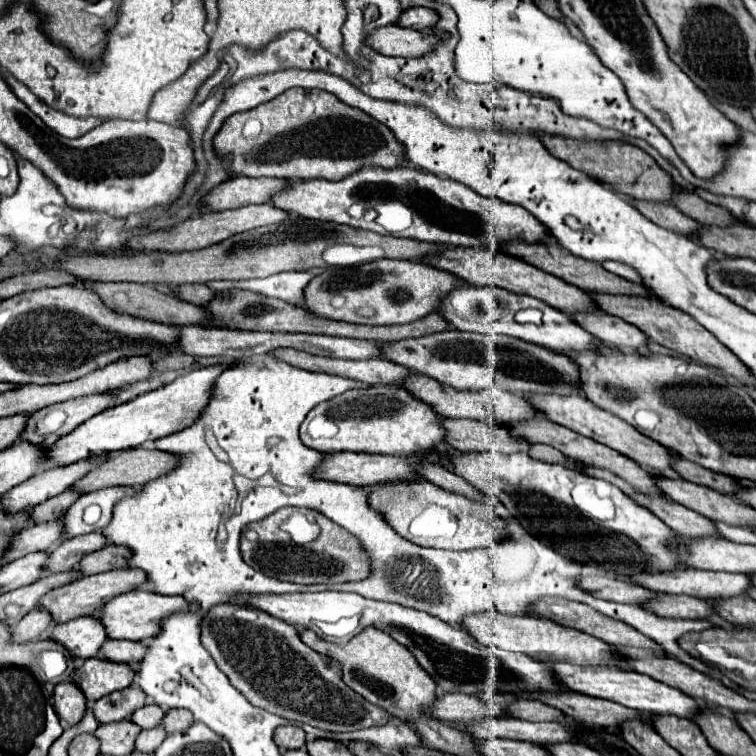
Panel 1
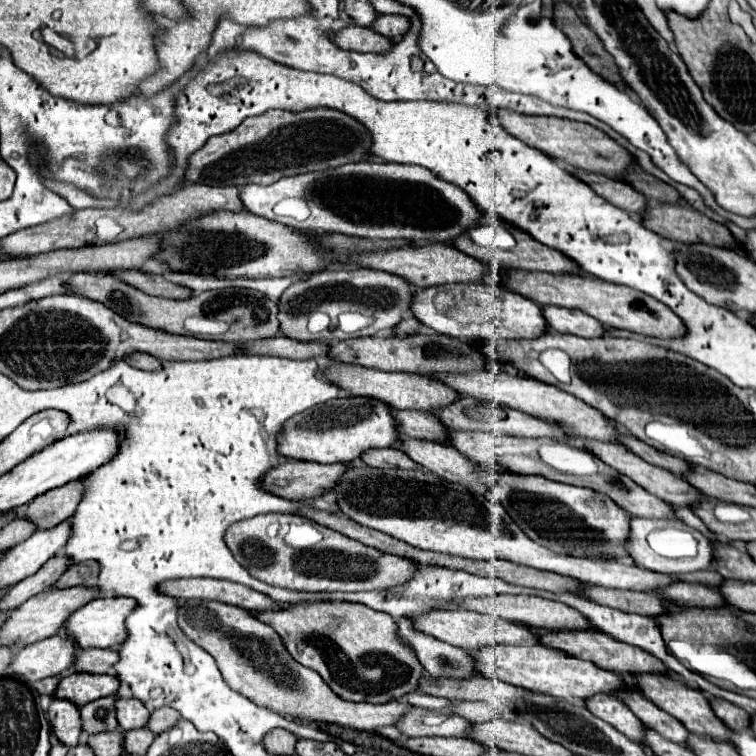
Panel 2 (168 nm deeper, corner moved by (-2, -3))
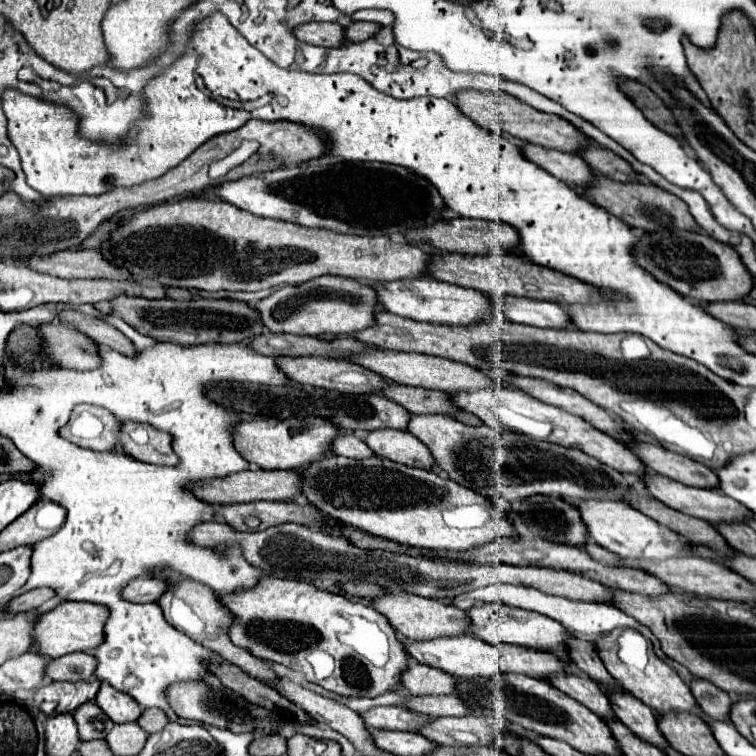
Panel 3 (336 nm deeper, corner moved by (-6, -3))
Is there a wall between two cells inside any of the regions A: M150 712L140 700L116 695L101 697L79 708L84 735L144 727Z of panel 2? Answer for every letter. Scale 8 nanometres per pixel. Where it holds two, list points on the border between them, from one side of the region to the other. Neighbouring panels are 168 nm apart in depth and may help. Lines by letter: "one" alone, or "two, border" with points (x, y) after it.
A: two, border (116, 697), (114, 700), (114, 715), (119, 728)

